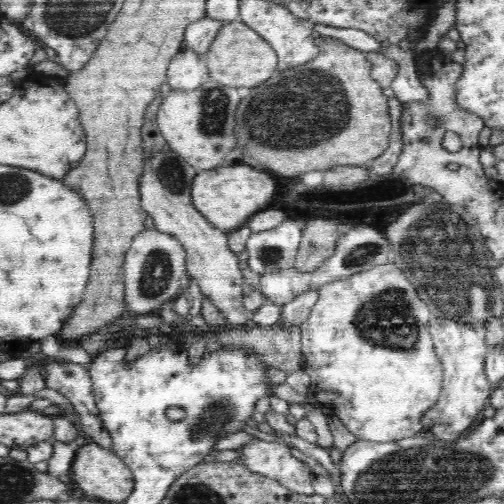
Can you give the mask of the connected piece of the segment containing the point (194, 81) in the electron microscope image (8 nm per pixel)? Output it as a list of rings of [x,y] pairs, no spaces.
[[[188,46],[175,54],[166,74],[166,81],[173,92],[190,92],[199,89],[210,79],[207,61]]]

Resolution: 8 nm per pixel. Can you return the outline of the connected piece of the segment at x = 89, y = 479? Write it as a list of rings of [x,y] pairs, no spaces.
[[[88,442],[76,451],[72,462],[72,484],[82,490],[82,494],[90,499],[103,499],[106,502],[123,502],[134,490],[135,480],[131,468],[112,450],[98,443]]]

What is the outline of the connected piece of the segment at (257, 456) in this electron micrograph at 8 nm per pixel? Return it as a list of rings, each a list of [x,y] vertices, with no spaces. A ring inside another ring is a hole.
[[[254,440],[237,450],[240,453],[237,462],[244,463],[256,474],[275,479],[298,494],[314,494],[311,483],[314,474],[310,467],[294,457],[290,450],[291,448],[280,442]]]

